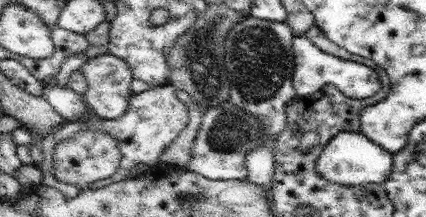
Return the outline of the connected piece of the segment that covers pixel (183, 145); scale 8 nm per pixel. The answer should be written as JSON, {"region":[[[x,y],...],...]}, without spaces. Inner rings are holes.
{"region":[[[175,88],[175,92],[188,109],[189,121],[177,138],[163,151],[161,157],[165,165],[188,169],[195,137],[203,119],[203,109],[187,91]]]}

